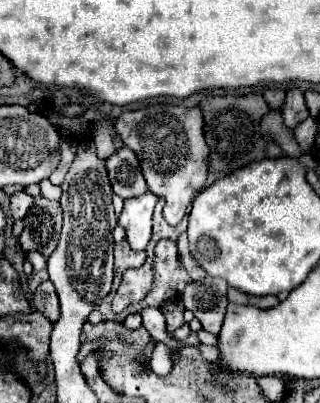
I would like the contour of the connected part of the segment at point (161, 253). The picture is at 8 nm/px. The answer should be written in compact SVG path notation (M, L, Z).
M160 240L154 248L154 284L152 290L142 298L142 302L130 304L122 316L132 312L142 312L142 308L152 306L160 308L168 300L178 300L182 296L184 286L192 280L186 272L186 268L180 262L176 242L172 240Z

